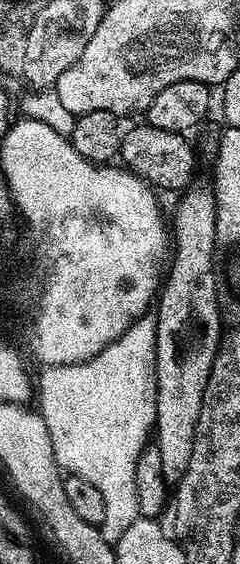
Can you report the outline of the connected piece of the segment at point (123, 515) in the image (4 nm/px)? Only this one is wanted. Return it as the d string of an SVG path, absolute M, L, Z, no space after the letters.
M142 317L136 320L134 324L119 339L115 339L107 347L102 347L92 359L85 360L84 363L69 363L66 367L46 367L42 370L43 376L37 379L37 410L42 415L45 425L49 429L49 437L53 441L53 453L55 460L59 463L60 468L67 475L76 475L85 477L85 481L97 485L101 497L105 500L105 517L101 524L101 530L108 540L114 541L129 529L131 522L137 517L136 508L133 506L133 496L135 494L135 470L137 461L141 453L149 445L155 430L155 346L157 345L157 329L155 328L154 318Z

